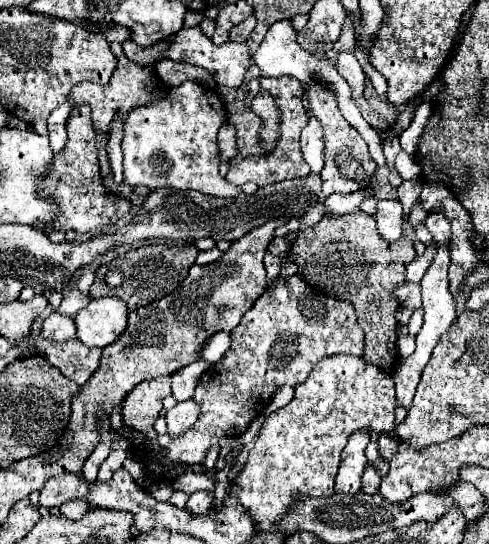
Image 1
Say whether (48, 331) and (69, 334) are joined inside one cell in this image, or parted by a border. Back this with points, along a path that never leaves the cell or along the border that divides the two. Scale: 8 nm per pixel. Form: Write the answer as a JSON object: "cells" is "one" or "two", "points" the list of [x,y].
{"cells":"one","points":[[57,325]]}

